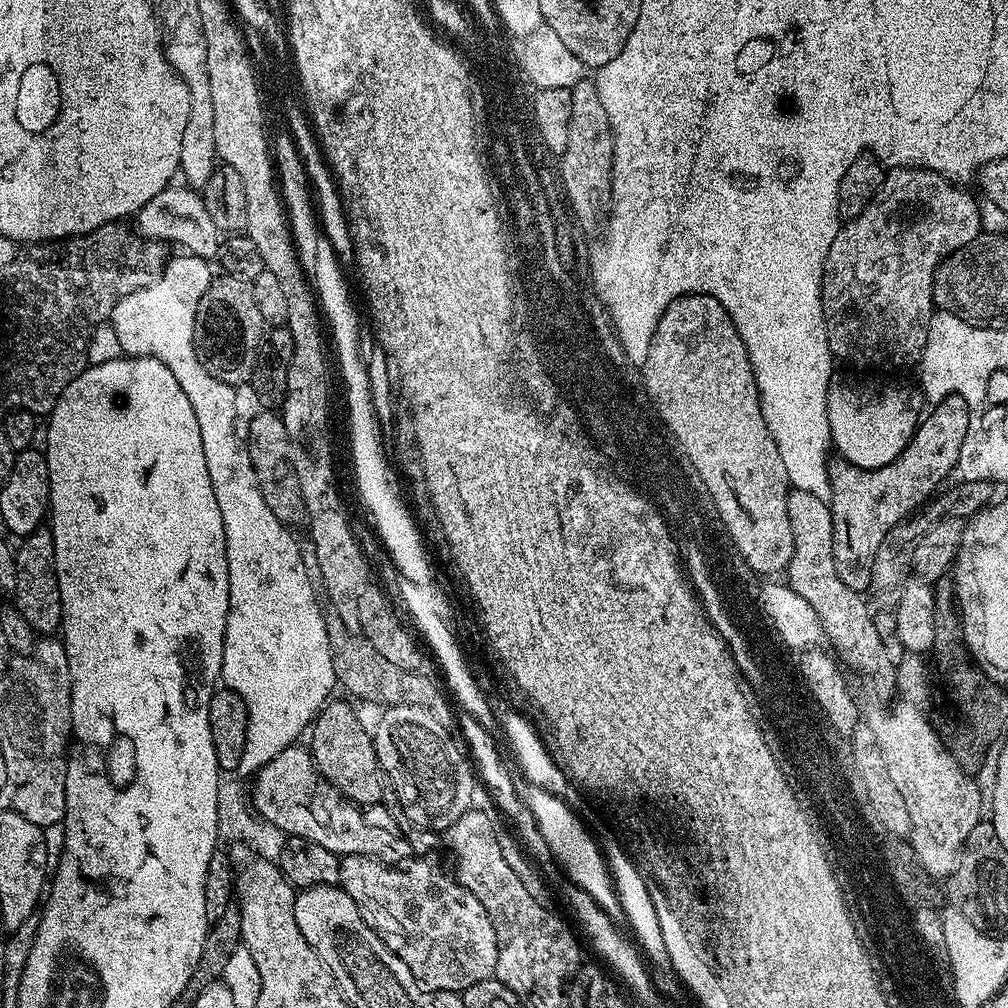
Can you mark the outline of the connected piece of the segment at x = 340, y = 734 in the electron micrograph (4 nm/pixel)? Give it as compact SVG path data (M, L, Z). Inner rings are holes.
M333 699L321 708L310 728L312 760L321 776L357 806L376 804L386 792L386 777L380 768L376 742L371 731L364 729L360 716L344 700Z

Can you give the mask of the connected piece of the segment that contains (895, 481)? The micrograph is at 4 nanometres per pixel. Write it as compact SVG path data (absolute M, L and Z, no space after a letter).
M947 396L942 402L932 404L932 413L925 415L916 425L916 433L910 442L890 462L881 468L859 468L843 458L832 458L828 462L828 477L832 499L832 521L834 522L834 562L838 566L838 578L850 586L850 590L864 594L870 586L871 566L878 546L890 530L903 523L925 504L937 491L936 487L954 472L959 462L959 455L966 442L967 434L974 425L973 409L960 396Z

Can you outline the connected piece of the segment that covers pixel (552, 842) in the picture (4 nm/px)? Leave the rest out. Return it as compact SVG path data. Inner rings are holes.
M517 779L516 789L519 797L523 800L523 804L527 806L531 816L535 818L536 828L542 834L548 849L551 850L553 859L562 864L566 872L567 881L590 894L613 922L616 924L623 923L625 916L615 893L608 865L600 853L599 845L591 836L591 833L586 832L583 824L576 816L578 814L568 807L568 804L563 800L550 794L542 787L535 786L529 780Z

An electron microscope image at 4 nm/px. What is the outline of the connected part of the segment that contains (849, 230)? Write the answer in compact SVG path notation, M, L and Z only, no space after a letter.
M894 168L885 175L880 189L874 194L872 201L862 210L860 216L841 223L840 231L834 238L834 246L830 246L830 254L824 260L824 276L820 279L822 297L822 315L828 321L828 341L833 357L837 361L845 360L856 368L904 368L907 364L915 365L926 350L926 334L930 330L930 318L934 311L932 303L932 287L936 277L936 267L954 252L967 249L968 243L975 241L982 232L982 208L976 205L974 197L968 193L967 187L952 183L942 174L930 171L929 168Z

